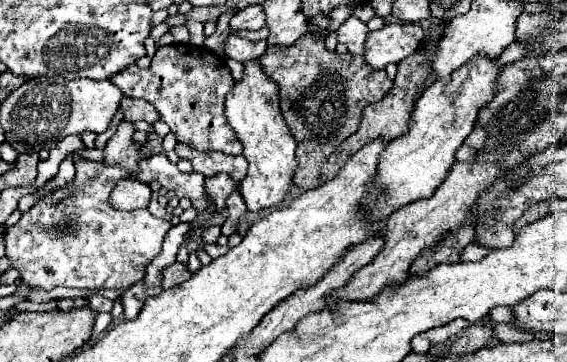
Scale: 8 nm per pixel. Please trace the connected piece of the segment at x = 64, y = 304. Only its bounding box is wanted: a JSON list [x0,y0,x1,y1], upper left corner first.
[57,299,87,313]

